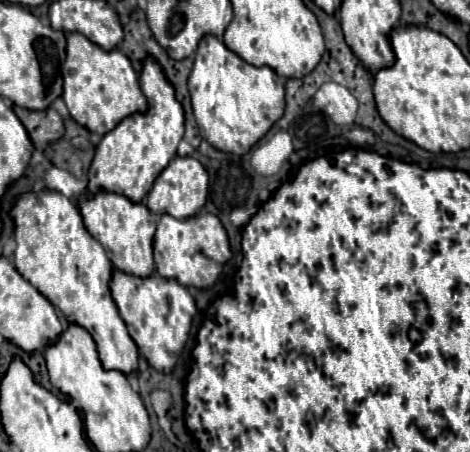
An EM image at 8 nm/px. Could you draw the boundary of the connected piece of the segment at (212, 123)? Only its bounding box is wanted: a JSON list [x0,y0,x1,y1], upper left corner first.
[189,35,285,153]

